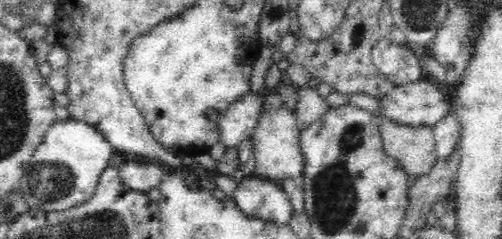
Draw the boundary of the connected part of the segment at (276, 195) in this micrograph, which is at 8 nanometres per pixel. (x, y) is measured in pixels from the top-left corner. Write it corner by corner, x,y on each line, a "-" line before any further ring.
261,176
242,178
230,198
246,217
264,222
287,223
293,209
286,192

